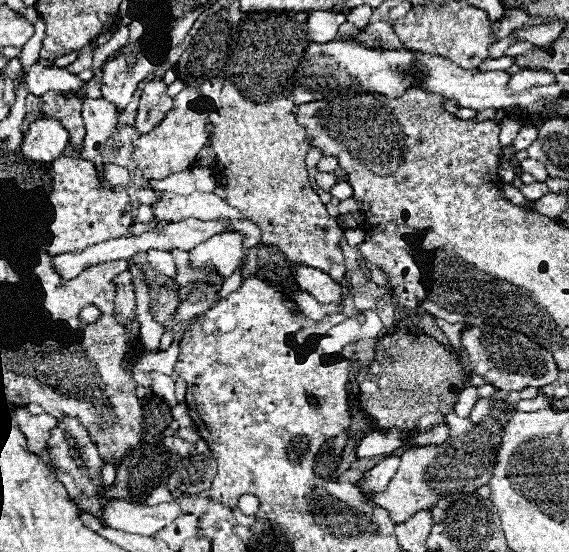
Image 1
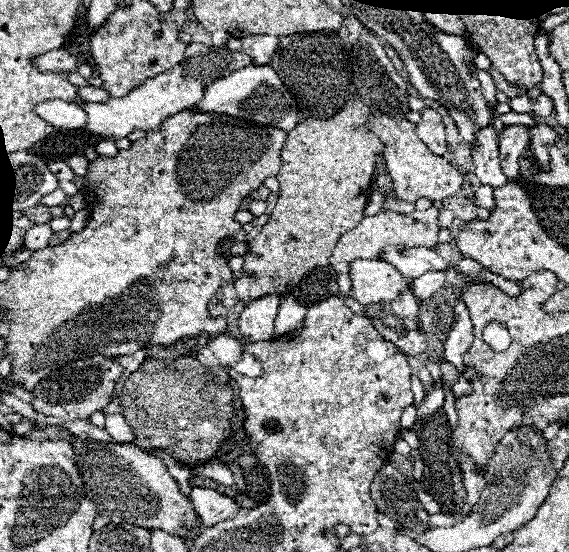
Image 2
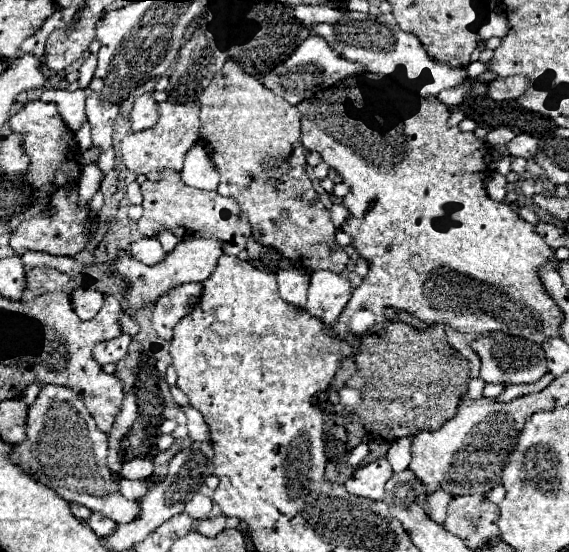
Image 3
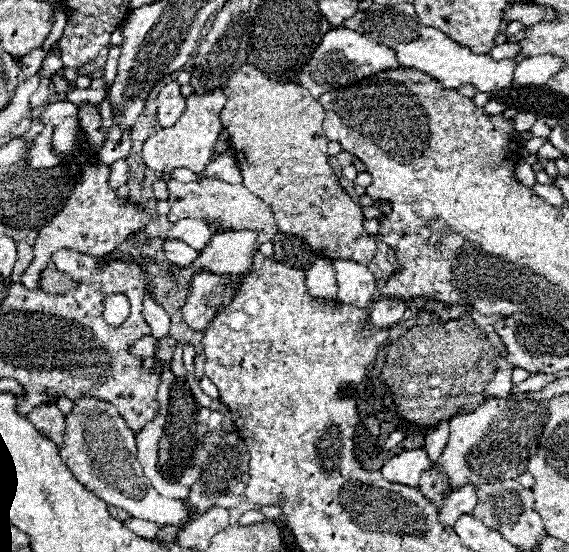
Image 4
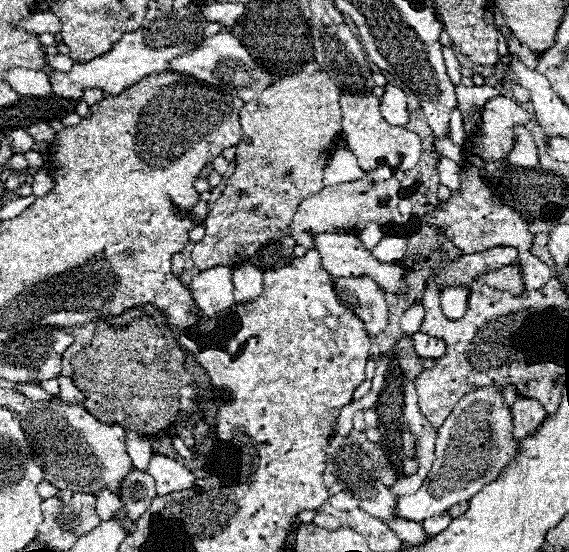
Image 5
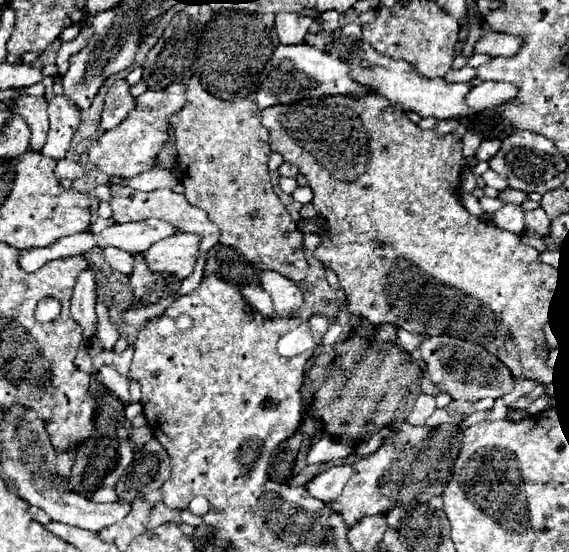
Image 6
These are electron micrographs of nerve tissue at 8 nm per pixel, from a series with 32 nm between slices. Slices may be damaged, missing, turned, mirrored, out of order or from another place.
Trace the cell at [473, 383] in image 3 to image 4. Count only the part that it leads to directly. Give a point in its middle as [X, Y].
[500, 388]

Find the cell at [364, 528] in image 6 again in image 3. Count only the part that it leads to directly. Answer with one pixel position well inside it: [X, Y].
[436, 508]

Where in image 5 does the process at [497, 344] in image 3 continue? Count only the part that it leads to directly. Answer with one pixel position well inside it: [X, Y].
[34, 355]

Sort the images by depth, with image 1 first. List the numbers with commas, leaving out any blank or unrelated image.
1, 6, 2, 4, 5, 3

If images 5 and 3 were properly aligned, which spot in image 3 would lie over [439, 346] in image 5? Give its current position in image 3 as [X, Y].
[101, 350]

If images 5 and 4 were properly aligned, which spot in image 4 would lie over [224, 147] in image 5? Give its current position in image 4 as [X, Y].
[339, 142]

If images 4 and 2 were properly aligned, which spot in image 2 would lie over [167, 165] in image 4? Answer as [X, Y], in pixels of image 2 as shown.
[439, 193]

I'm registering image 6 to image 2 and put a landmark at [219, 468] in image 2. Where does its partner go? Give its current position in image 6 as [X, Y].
[321, 446]

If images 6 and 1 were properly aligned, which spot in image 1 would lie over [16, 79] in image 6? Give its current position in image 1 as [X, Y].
[50, 85]

